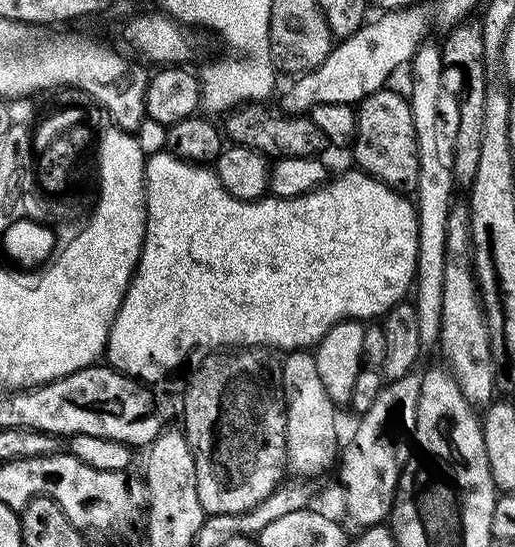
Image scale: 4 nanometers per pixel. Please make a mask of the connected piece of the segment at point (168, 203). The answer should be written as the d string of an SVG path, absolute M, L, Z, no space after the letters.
M159 159L159 161L145 162L146 166L146 234L144 235L144 247L142 254L138 260L136 271L132 275L132 281L126 288L126 297L122 300L118 321L114 324L114 334L112 336L112 356L113 360L124 370L129 370L133 374L137 374L140 378L146 378L147 381L157 382L162 386L182 387L186 382L192 379L192 375L202 365L203 361L208 358L219 348L218 340L222 337L222 329L243 329L246 332L246 337L251 341L253 348L258 351L265 351L267 354L275 355L274 353L290 353L286 355L300 355L304 349L306 351L313 350L314 346L320 343L320 339L324 339L324 335L328 335L328 331L332 331L338 325L352 325L357 326L358 321L361 323L370 323L378 316L389 314L395 308L394 305L406 293L406 284L411 284L412 278L415 276L415 250L416 250L416 216L415 216L415 202L412 200L411 194L405 188L391 185L385 178L378 174L374 174L360 163L353 163L354 165L338 165L335 169L327 171L326 175L315 178L306 188L296 195L288 195L287 197L268 197L265 195L255 195L253 197L245 197L237 201L231 197L225 197L222 192L214 186L209 172L199 171L194 168L186 168L176 162Z

